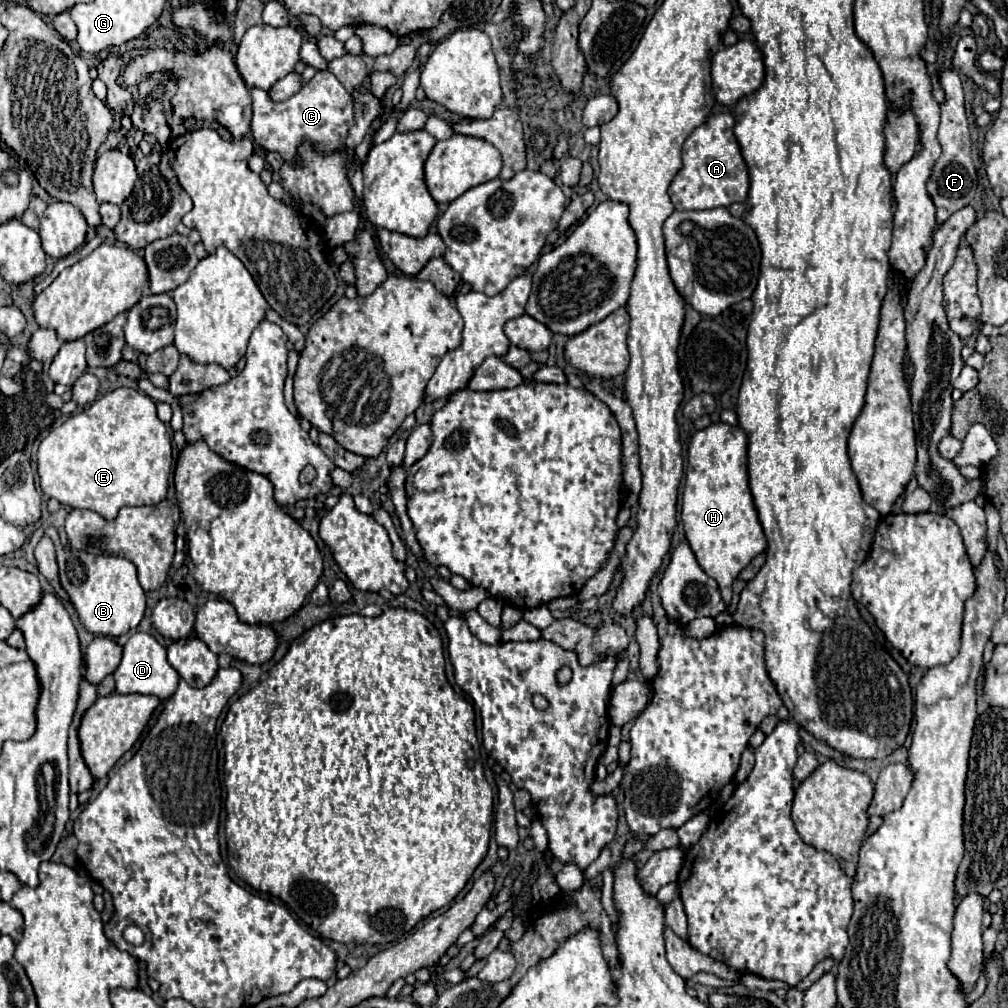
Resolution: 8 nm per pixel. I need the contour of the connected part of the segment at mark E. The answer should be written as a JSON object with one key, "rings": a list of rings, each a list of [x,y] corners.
{"rings":[[[115,388],[99,396],[87,408],[71,414],[61,426],[53,428],[41,440],[37,450],[41,490],[47,498],[55,498],[65,506],[93,510],[107,520],[115,520],[123,506],[157,504],[167,496],[167,482],[171,472],[171,436],[165,424],[157,418],[155,402],[131,388]]]}

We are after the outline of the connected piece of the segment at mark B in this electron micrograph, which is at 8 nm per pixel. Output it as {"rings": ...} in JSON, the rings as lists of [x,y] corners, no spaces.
{"rings":[[[55,544],[57,548],[57,564],[61,584],[67,590],[71,604],[75,606],[83,626],[95,636],[111,636],[117,638],[133,628],[143,618],[146,610],[146,597],[139,580],[137,568],[131,560],[121,556],[93,556],[83,550],[71,550]]]}

